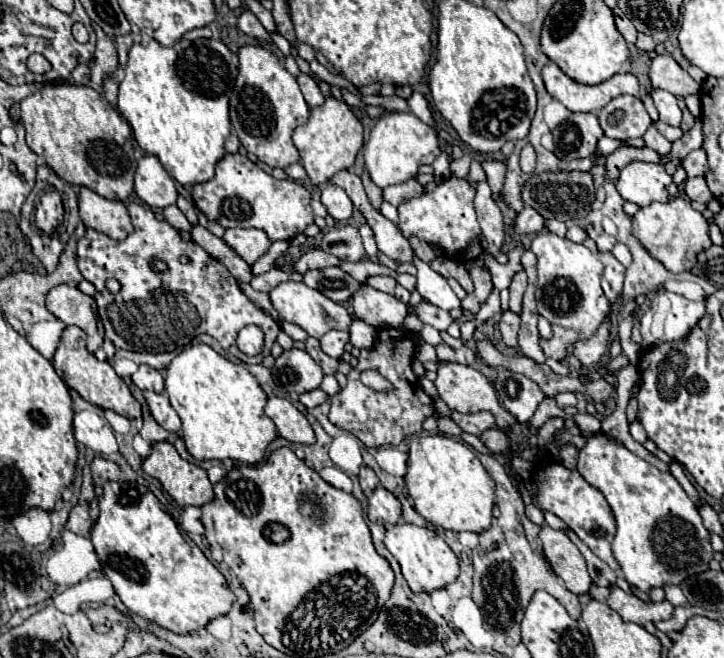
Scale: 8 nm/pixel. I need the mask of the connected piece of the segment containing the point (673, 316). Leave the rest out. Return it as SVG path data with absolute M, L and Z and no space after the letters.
M657 289L649 309L641 317L643 345L653 347L663 341L683 339L701 315L705 315L703 301L689 301L683 295Z

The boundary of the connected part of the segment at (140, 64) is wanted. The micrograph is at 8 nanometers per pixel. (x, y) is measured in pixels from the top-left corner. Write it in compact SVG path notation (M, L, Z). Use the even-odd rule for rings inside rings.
M181 39L173 47L163 47L157 41L149 41L147 45L135 43L129 51L129 61L125 67L125 79L119 85L117 107L119 113L129 121L135 141L145 153L157 155L169 175L183 183L203 183L213 177L215 163L225 155L225 139L231 133L229 123L229 83L237 77L237 63L231 57L231 51L223 41L203 39L203 41L187 41Z

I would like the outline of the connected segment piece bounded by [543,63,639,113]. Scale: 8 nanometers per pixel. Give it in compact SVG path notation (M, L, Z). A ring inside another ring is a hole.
M547 63L543 67L543 81L549 95L573 113L599 113L611 99L623 93L639 95L639 79L633 73L617 73L599 85L585 85L567 77L555 63Z

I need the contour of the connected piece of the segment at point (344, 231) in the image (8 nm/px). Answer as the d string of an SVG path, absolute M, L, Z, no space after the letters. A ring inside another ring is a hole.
M343 225L343 227L329 229L323 235L319 249L323 249L325 253L335 255L337 259L345 259L345 261L365 259L365 249L363 249L363 243L361 243L361 235L359 235L357 227L353 227L353 225Z

